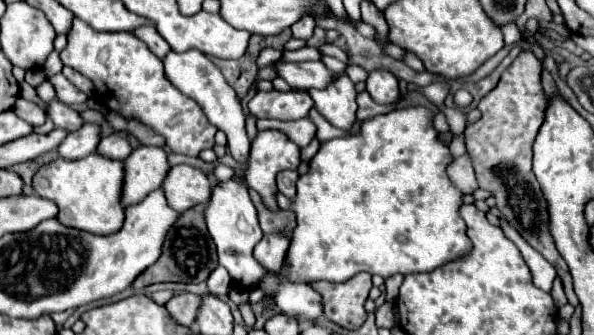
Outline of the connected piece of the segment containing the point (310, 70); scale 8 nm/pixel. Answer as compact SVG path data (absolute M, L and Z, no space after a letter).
M307 60L307 62L283 62L277 64L279 76L291 88L327 88L337 74L333 74L321 60Z

